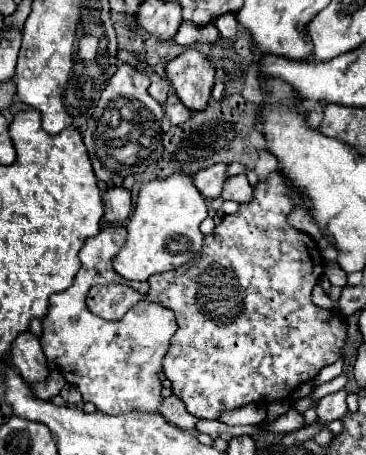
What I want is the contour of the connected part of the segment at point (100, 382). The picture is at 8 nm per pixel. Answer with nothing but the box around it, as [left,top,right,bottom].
[41,226,177,416]

